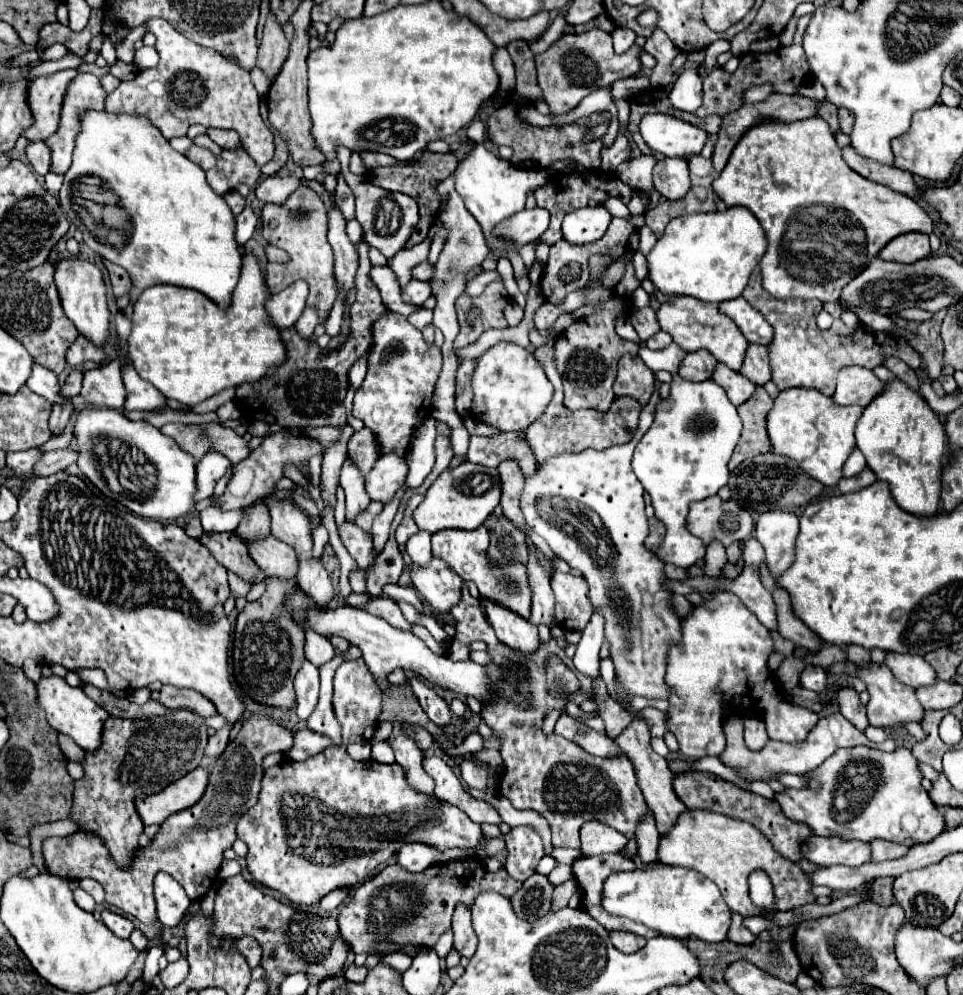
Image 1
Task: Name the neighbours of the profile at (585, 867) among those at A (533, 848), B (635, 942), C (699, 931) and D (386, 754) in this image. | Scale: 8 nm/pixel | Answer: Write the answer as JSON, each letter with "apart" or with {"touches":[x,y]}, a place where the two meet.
{"A":"apart","B":{"touches":[630,932]},"C":{"touches":[618,915]},"D":"apart"}

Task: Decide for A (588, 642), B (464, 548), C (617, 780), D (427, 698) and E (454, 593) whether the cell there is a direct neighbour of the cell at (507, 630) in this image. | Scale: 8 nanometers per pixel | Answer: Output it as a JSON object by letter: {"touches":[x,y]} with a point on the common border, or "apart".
{"A":"apart","B":{"touches":[505,605]},"C":{"touches":[504,642]},"D":"apart","E":"apart"}

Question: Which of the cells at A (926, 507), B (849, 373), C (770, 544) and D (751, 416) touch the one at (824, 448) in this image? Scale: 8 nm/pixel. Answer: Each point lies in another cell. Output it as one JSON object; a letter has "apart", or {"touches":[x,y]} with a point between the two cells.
{"A":{"touches":[855,427]},"B":{"touches":[845,405]},"C":"apart","D":{"touches":[765,425]}}

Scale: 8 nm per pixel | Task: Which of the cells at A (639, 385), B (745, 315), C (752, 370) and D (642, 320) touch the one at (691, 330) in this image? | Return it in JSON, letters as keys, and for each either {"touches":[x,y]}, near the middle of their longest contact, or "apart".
{"A":"apart","B":{"touches":[734,322]},"C":{"touches":[744,356]},"D":{"touches":[657,321]}}

